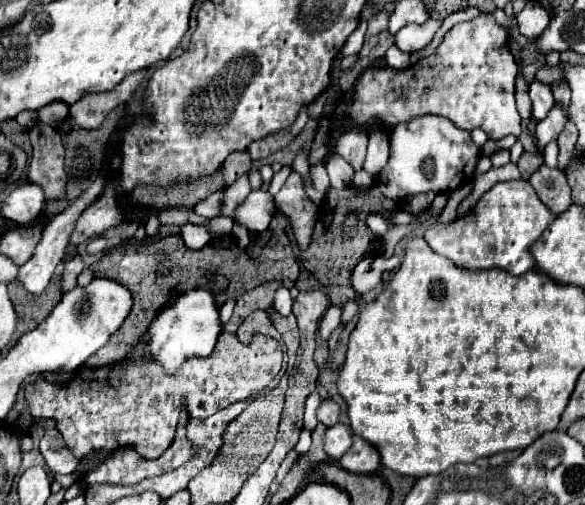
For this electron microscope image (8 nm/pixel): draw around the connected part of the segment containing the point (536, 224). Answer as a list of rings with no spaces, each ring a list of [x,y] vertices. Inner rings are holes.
[[[526,180],[500,182],[490,192],[486,192],[476,204],[476,208],[472,208],[466,216],[446,224],[444,222],[430,224],[426,230],[426,242],[434,252],[458,264],[458,268],[468,270],[500,268],[514,276],[520,276],[536,266],[528,248],[532,242],[538,240],[538,236],[546,230],[546,226],[554,218],[556,216],[540,202],[530,182]]]

